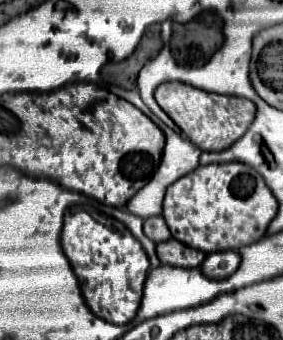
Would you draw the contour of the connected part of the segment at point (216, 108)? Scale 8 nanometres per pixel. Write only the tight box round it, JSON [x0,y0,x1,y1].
[154,82,256,152]

